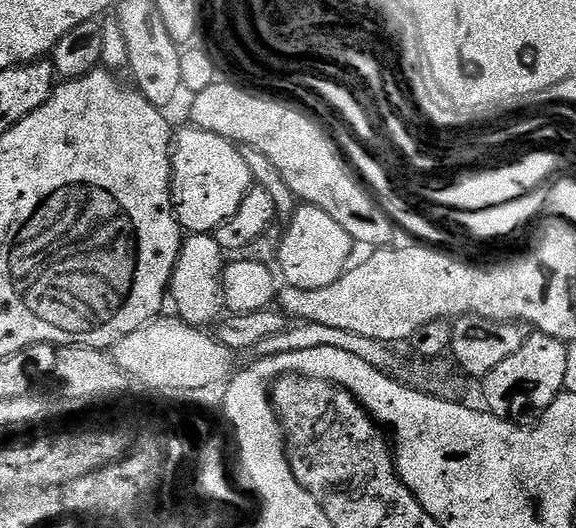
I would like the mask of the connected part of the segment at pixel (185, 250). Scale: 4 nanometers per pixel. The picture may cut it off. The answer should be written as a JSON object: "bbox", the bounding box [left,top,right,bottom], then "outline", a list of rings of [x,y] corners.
{"bbox":[170,235,225,326],"outline":[[[189,235],[181,243],[178,262],[172,271],[170,304],[176,307],[175,315],[193,326],[206,326],[204,324],[212,319],[215,321],[222,312],[222,273],[225,267],[225,253],[218,246],[215,235]]]}

